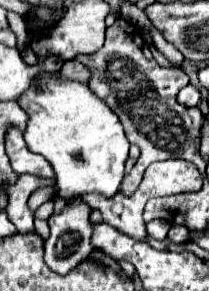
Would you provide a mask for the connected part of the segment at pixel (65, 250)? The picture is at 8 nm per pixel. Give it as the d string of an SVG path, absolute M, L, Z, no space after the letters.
M67 204L49 218L51 236L45 242L45 262L57 274L71 272L95 250L91 244L93 224L87 204Z

